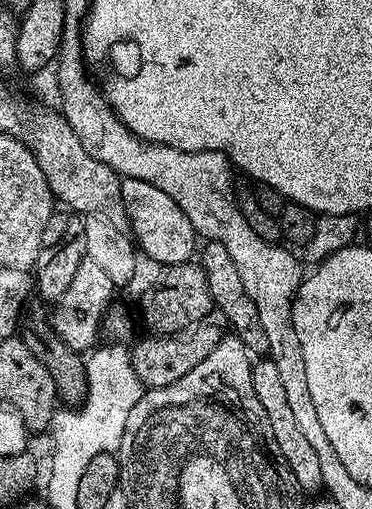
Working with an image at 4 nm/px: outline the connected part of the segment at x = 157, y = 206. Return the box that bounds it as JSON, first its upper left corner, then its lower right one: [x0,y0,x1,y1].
[121,177,198,267]

